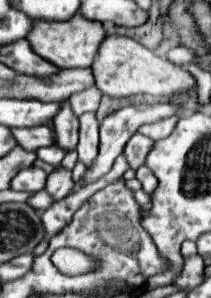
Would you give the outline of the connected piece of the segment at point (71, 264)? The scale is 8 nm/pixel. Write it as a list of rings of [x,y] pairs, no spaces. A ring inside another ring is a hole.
[[[58,249],[52,255],[54,265],[64,273],[64,275],[82,275],[82,273],[90,273],[96,267],[100,267],[100,259],[98,257],[90,257],[78,249]]]

